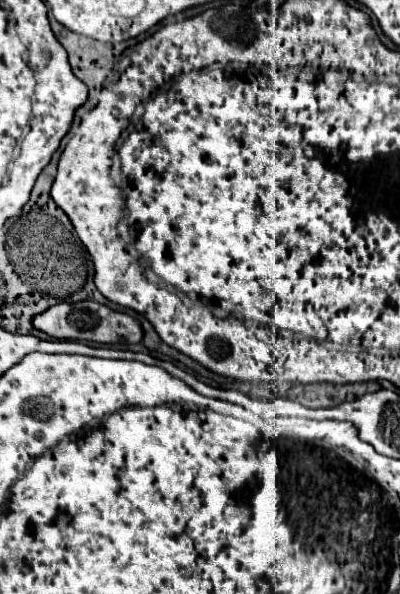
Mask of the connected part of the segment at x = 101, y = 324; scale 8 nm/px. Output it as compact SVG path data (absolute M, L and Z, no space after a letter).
M61 302L51 306L49 310L33 316L33 326L57 340L81 340L81 342L97 342L97 344L137 344L143 338L143 330L135 318L123 312L115 312L99 302Z

